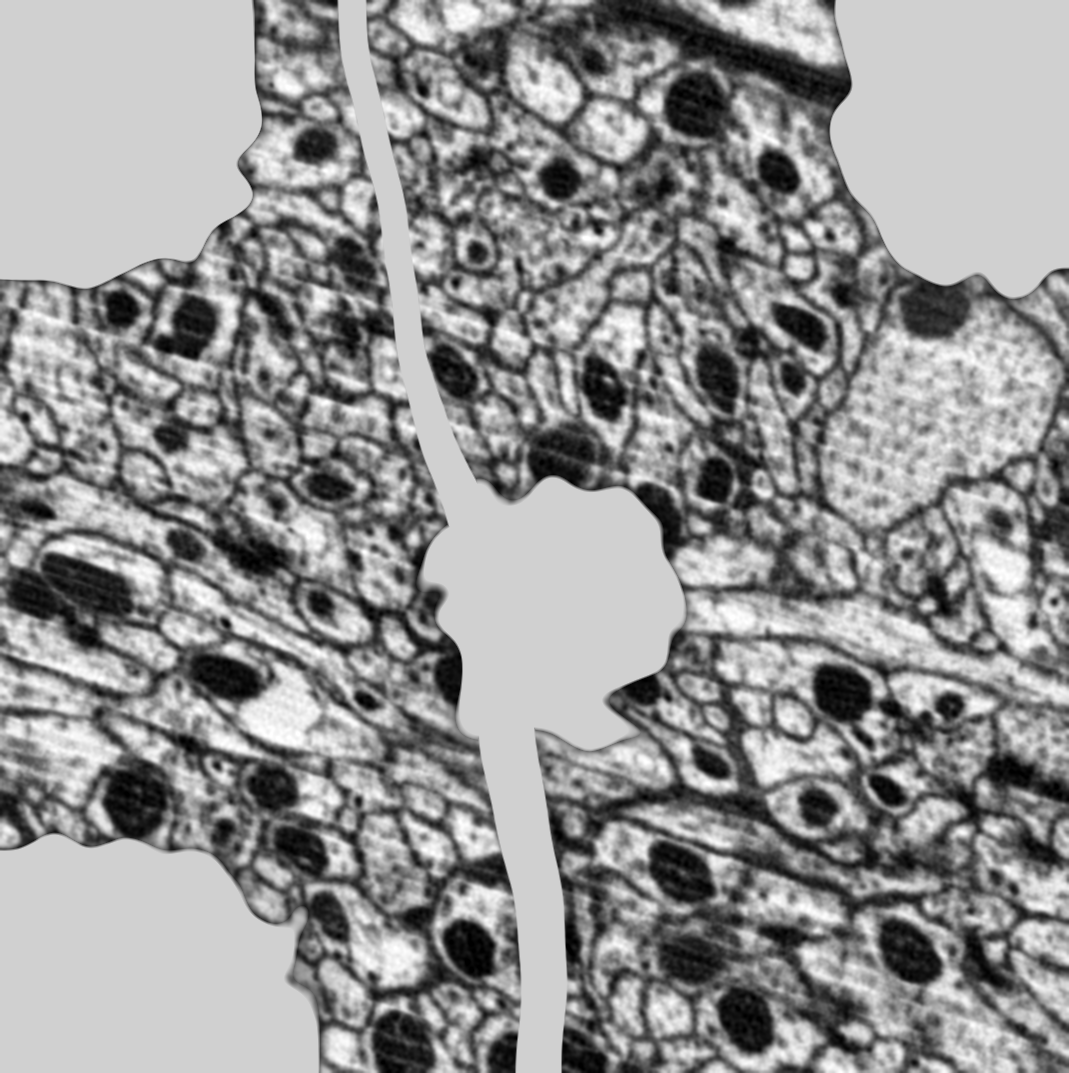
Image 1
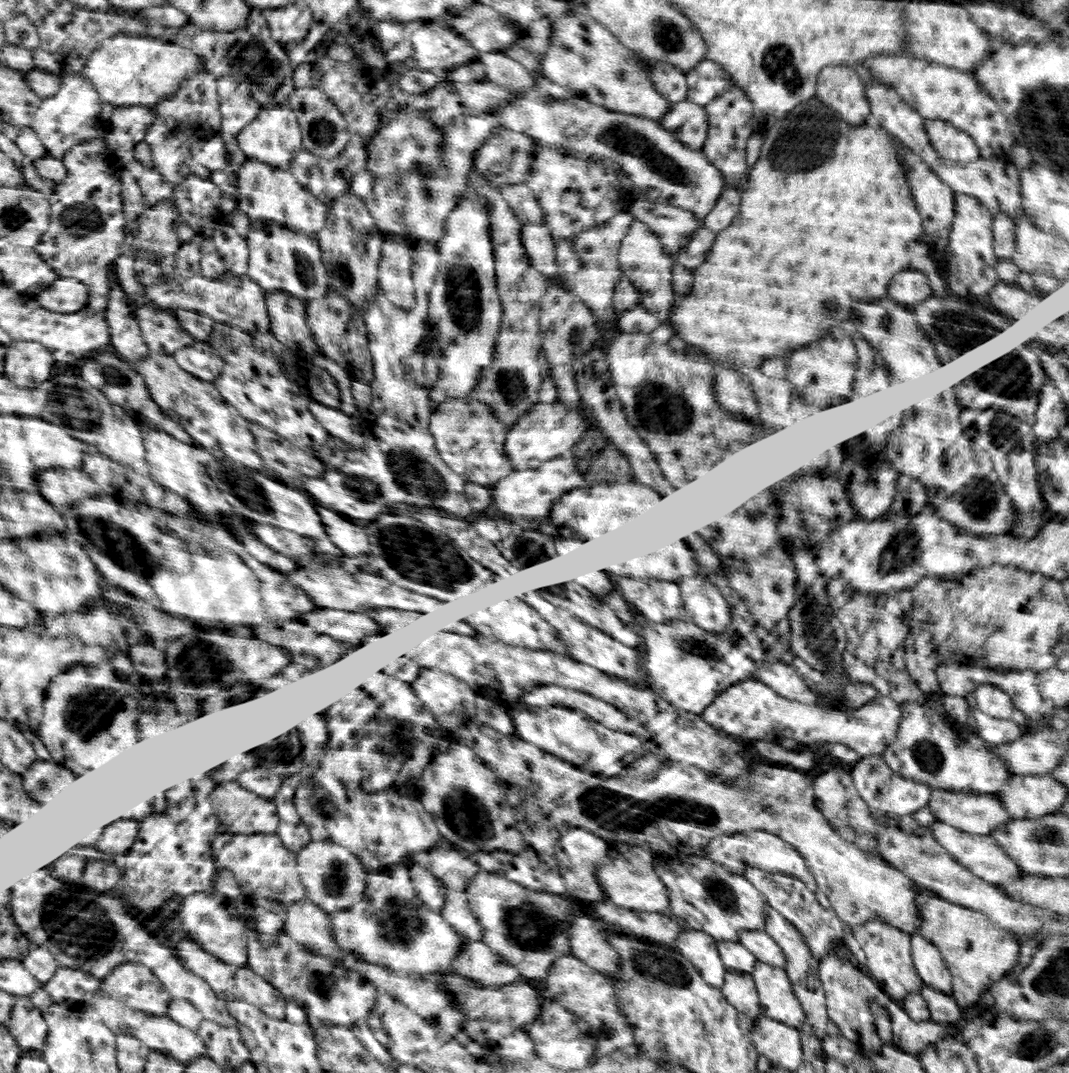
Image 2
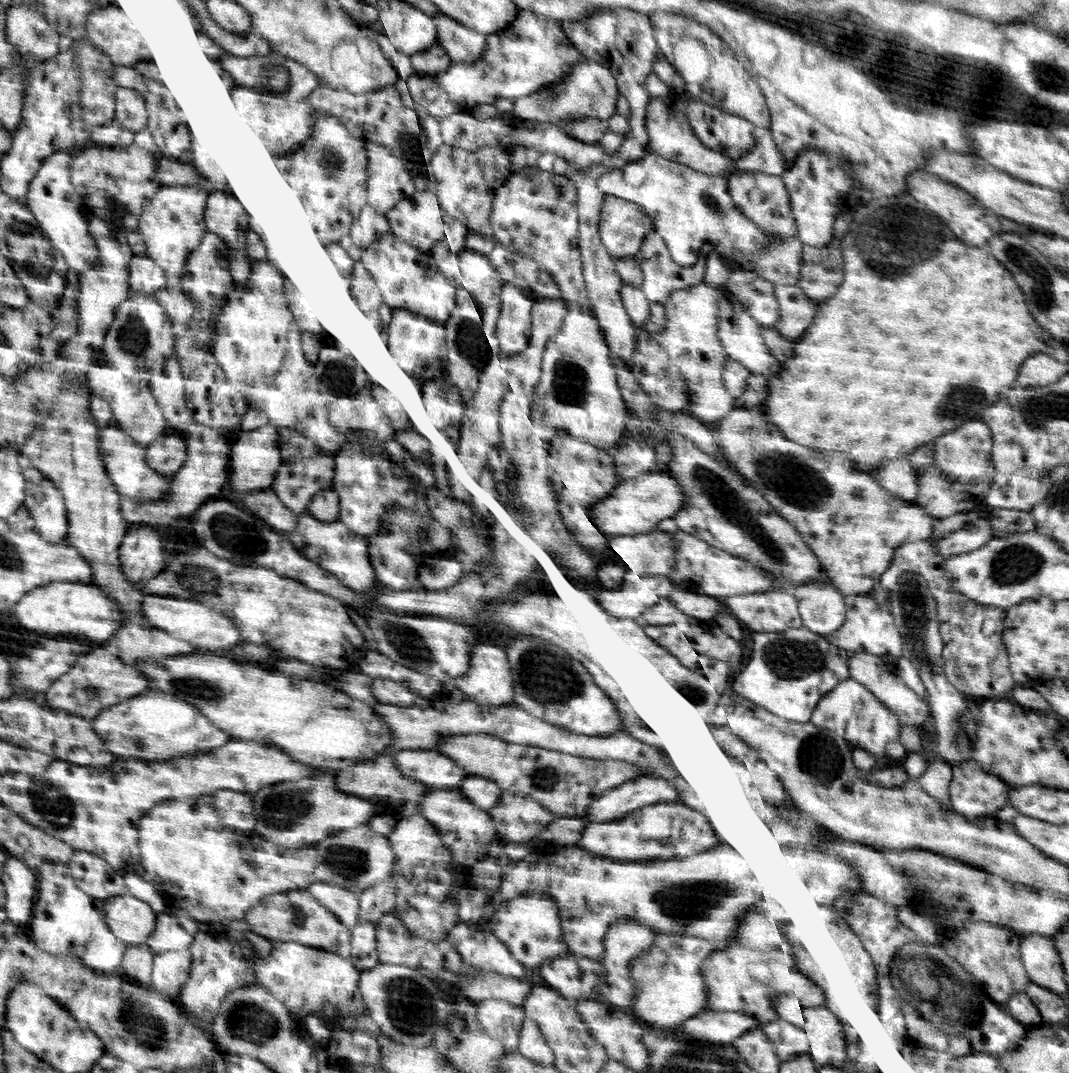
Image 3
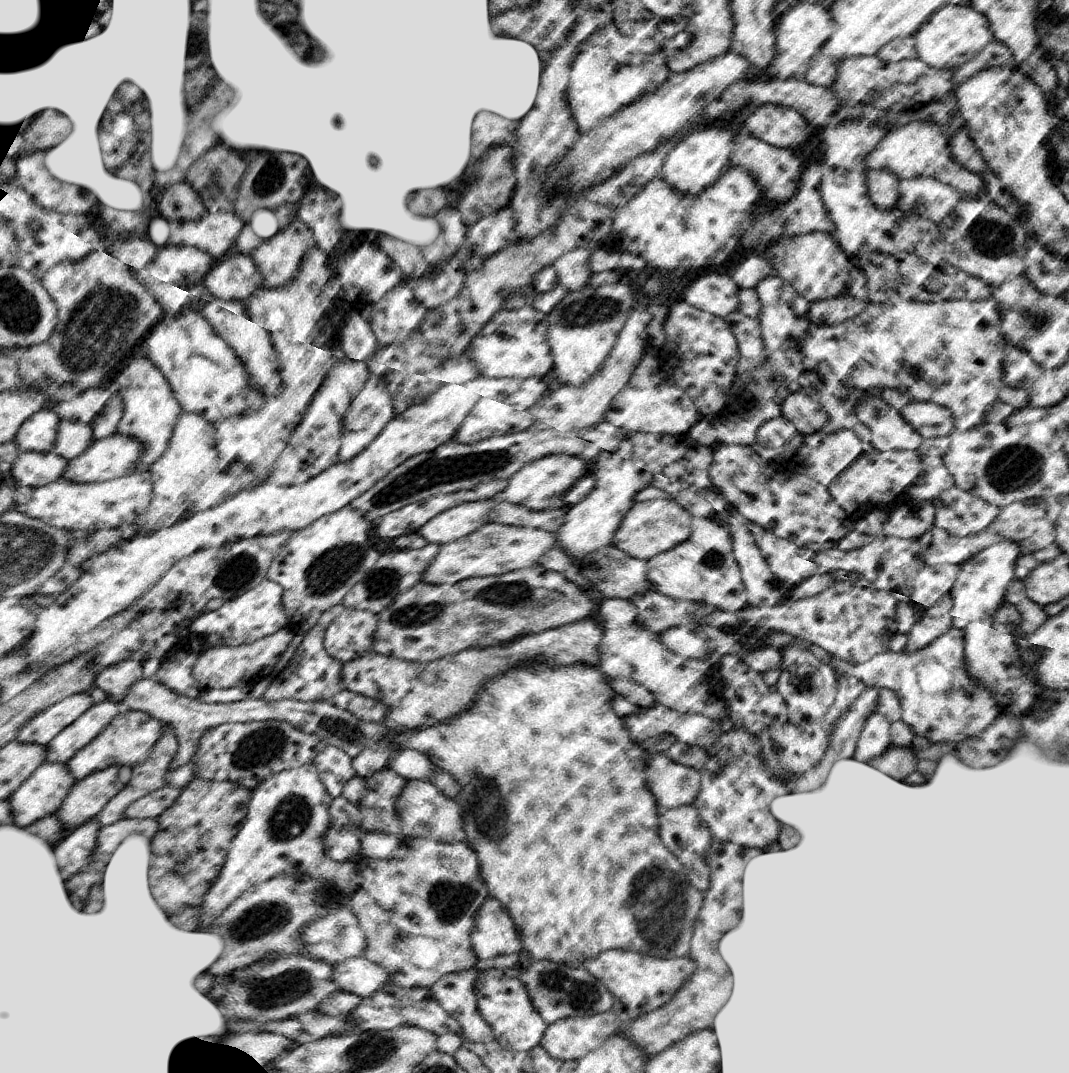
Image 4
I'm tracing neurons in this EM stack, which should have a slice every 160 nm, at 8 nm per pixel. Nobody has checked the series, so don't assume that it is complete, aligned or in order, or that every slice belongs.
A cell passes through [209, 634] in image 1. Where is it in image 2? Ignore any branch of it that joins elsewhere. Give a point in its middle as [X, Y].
[63, 488]

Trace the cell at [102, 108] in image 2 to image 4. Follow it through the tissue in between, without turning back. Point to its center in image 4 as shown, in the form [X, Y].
[1047, 329]

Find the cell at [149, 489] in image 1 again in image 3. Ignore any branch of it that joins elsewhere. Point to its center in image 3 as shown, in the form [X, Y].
[141, 553]

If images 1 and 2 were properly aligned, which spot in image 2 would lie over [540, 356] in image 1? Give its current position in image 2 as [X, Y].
[390, 244]

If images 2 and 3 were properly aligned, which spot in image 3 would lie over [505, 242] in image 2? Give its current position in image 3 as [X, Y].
[611, 303]

